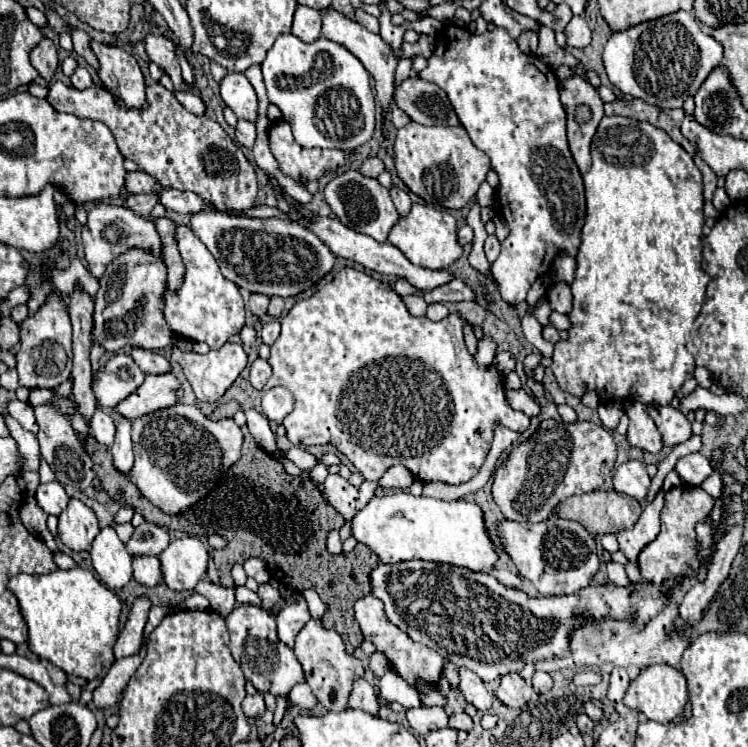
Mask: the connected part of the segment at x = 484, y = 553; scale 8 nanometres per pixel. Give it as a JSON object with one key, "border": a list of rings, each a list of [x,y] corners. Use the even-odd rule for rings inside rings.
{"border":[[[395,492],[373,498],[355,518],[353,536],[367,544],[381,562],[397,564],[405,560],[431,560],[451,566],[463,566],[473,572],[489,572],[499,560],[495,544],[485,528],[483,510],[467,500],[437,500]]]}

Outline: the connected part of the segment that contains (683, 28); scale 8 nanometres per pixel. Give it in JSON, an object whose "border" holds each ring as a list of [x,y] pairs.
{"border":[[[683,10],[641,22],[623,32],[613,32],[603,52],[603,64],[613,86],[617,86],[621,92],[629,96],[635,96],[639,100],[645,100],[647,104],[661,108],[681,108],[685,98],[693,96],[699,90],[699,86],[705,82],[705,78],[711,74],[711,70],[719,66],[721,58],[723,58],[723,46],[713,36],[703,32],[697,20]]]}

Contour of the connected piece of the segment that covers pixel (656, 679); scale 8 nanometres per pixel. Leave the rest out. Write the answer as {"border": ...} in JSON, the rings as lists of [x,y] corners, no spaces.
{"border":[[[653,664],[653,666],[643,668],[641,674],[631,680],[623,702],[633,710],[643,712],[649,720],[671,722],[683,712],[687,696],[689,696],[687,694],[687,680],[677,668],[667,666],[667,664]]]}

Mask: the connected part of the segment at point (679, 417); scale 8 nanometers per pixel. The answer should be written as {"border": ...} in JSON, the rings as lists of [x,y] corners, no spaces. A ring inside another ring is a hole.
{"border":[[[647,406],[647,414],[655,420],[663,436],[663,444],[667,446],[683,444],[693,436],[691,422],[671,406]]]}

